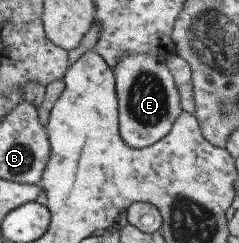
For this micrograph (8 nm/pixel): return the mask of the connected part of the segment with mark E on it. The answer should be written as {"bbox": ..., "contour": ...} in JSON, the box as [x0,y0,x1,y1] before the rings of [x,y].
{"bbox":[111,54,182,148],"contour":[[[126,54],[118,58],[111,69],[117,99],[118,134],[130,148],[143,148],[164,138],[182,112],[180,94],[166,61],[165,57],[154,54]]]}

